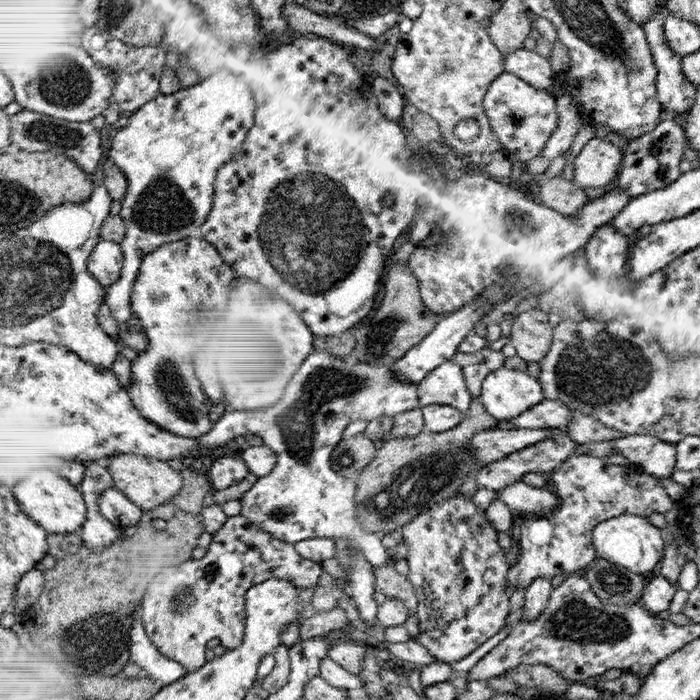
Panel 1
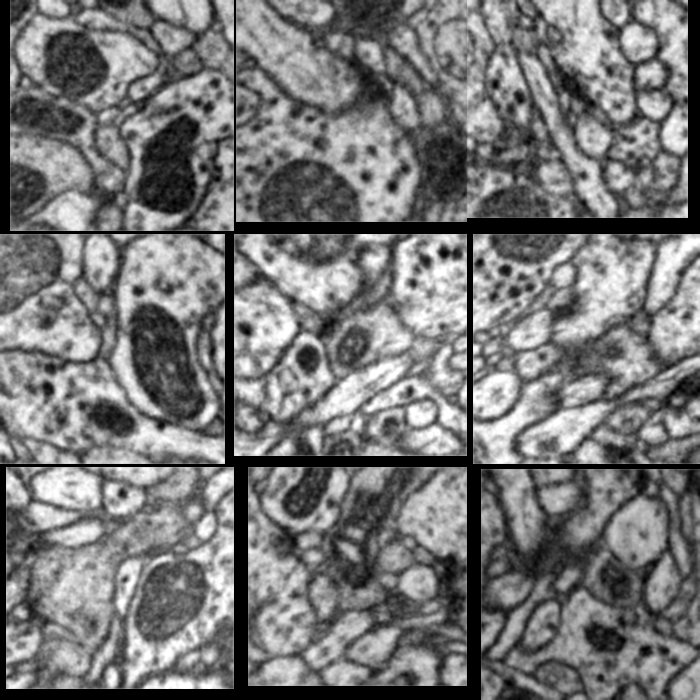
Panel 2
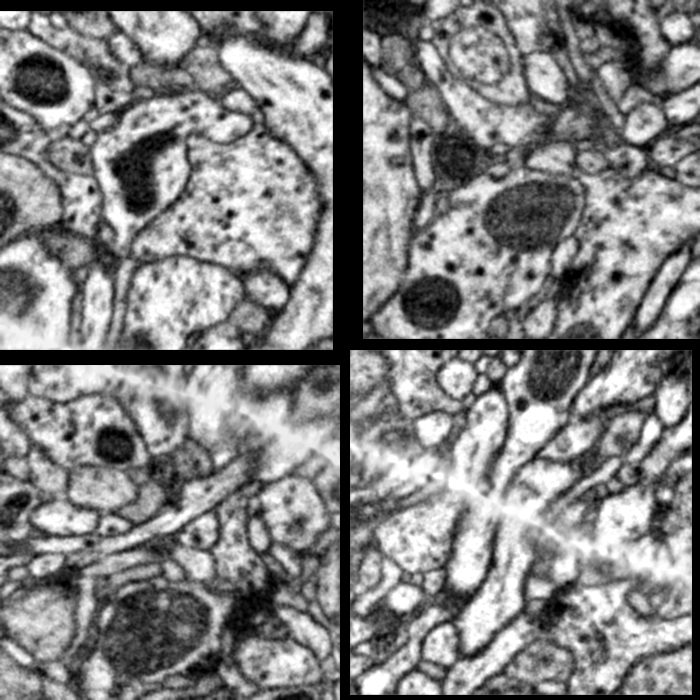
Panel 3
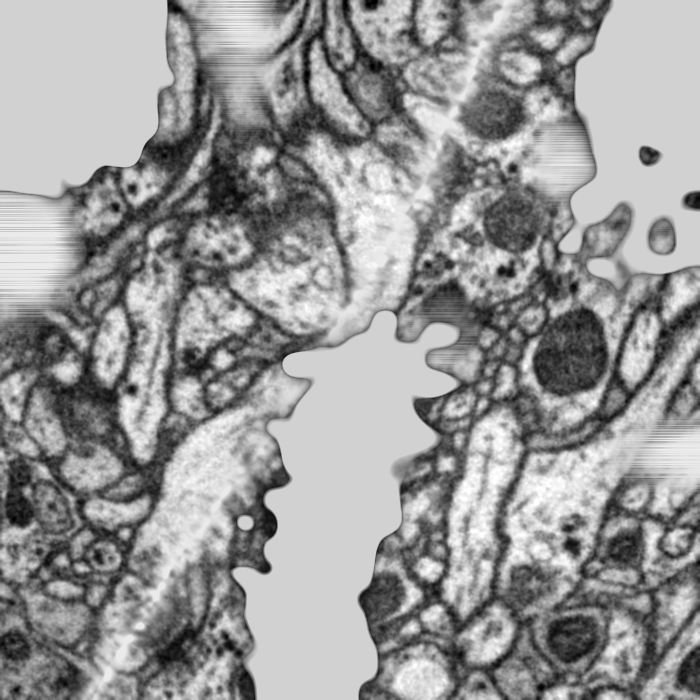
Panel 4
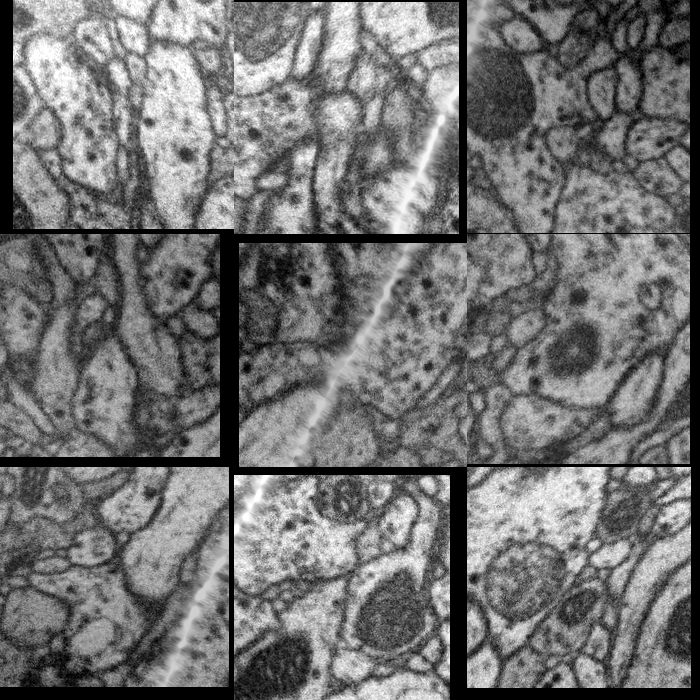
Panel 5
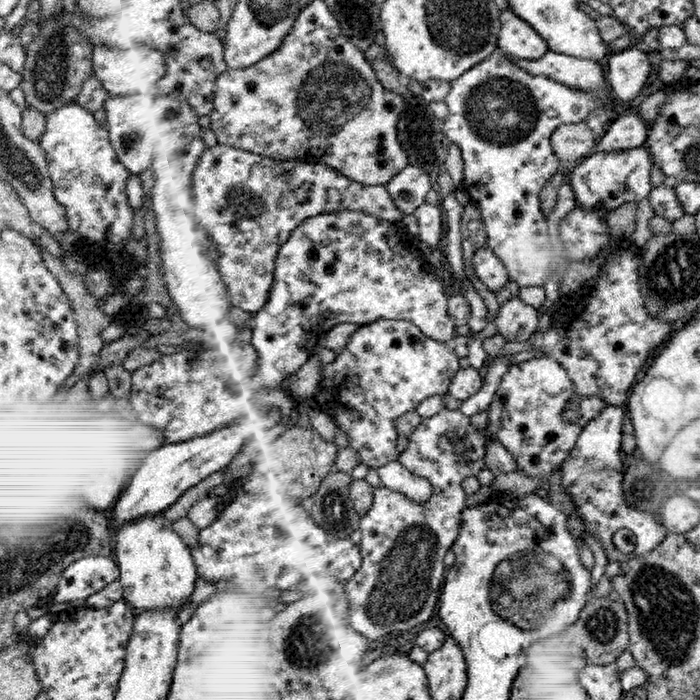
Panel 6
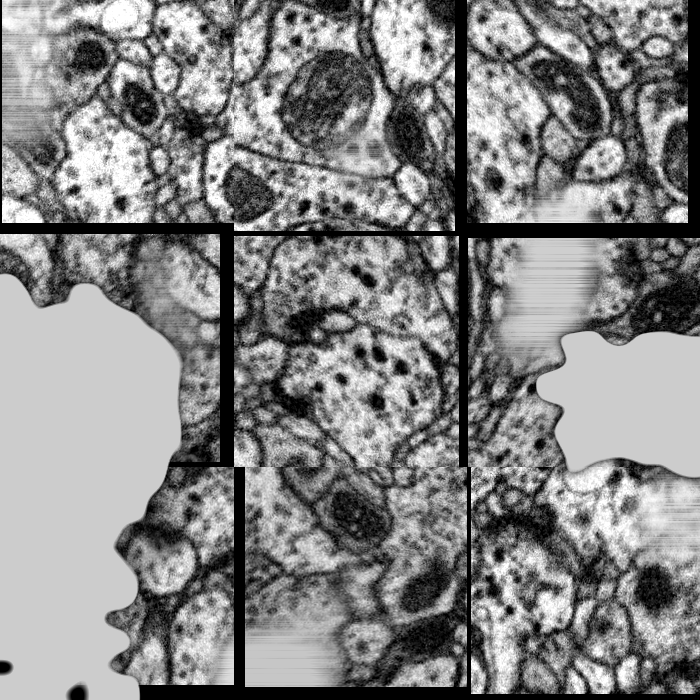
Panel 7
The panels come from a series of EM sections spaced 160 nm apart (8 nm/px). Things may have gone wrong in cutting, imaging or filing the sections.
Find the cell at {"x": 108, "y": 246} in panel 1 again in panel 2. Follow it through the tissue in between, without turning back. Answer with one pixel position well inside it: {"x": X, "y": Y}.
{"x": 102, "y": 257}

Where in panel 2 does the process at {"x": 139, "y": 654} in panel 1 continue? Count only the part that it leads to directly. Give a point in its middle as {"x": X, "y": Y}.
{"x": 128, "y": 575}

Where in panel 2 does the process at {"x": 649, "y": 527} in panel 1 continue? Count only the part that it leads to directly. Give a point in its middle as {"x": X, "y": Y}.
{"x": 641, "y": 532}

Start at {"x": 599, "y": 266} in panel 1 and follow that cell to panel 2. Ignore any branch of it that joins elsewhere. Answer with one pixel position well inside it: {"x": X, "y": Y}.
{"x": 588, "y": 182}

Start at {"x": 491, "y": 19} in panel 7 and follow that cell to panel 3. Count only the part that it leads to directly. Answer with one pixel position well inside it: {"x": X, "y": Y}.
{"x": 545, "y": 79}

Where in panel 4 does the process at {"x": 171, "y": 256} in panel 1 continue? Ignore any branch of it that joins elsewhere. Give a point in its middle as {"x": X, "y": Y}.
{"x": 213, "y": 312}

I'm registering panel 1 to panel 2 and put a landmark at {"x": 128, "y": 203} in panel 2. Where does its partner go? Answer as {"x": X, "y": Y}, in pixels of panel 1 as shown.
{"x": 123, "y": 221}

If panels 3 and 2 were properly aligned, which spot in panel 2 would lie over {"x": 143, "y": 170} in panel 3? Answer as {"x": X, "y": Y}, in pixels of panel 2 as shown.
{"x": 169, "y": 157}

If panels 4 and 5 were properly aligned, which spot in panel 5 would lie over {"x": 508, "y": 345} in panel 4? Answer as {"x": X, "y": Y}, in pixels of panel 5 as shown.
{"x": 500, "y": 357}

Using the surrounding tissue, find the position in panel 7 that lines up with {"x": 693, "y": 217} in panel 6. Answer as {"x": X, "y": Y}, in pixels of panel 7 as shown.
{"x": 699, "y": 247}

